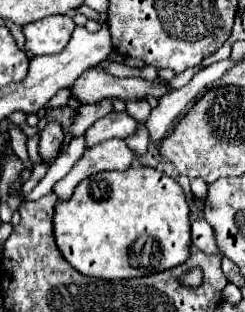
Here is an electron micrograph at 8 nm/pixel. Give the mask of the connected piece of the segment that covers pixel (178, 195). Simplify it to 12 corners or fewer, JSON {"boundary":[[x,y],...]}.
{"boundary":[[162,170],[82,180],[54,236],[84,276],[190,256],[190,208]]}

